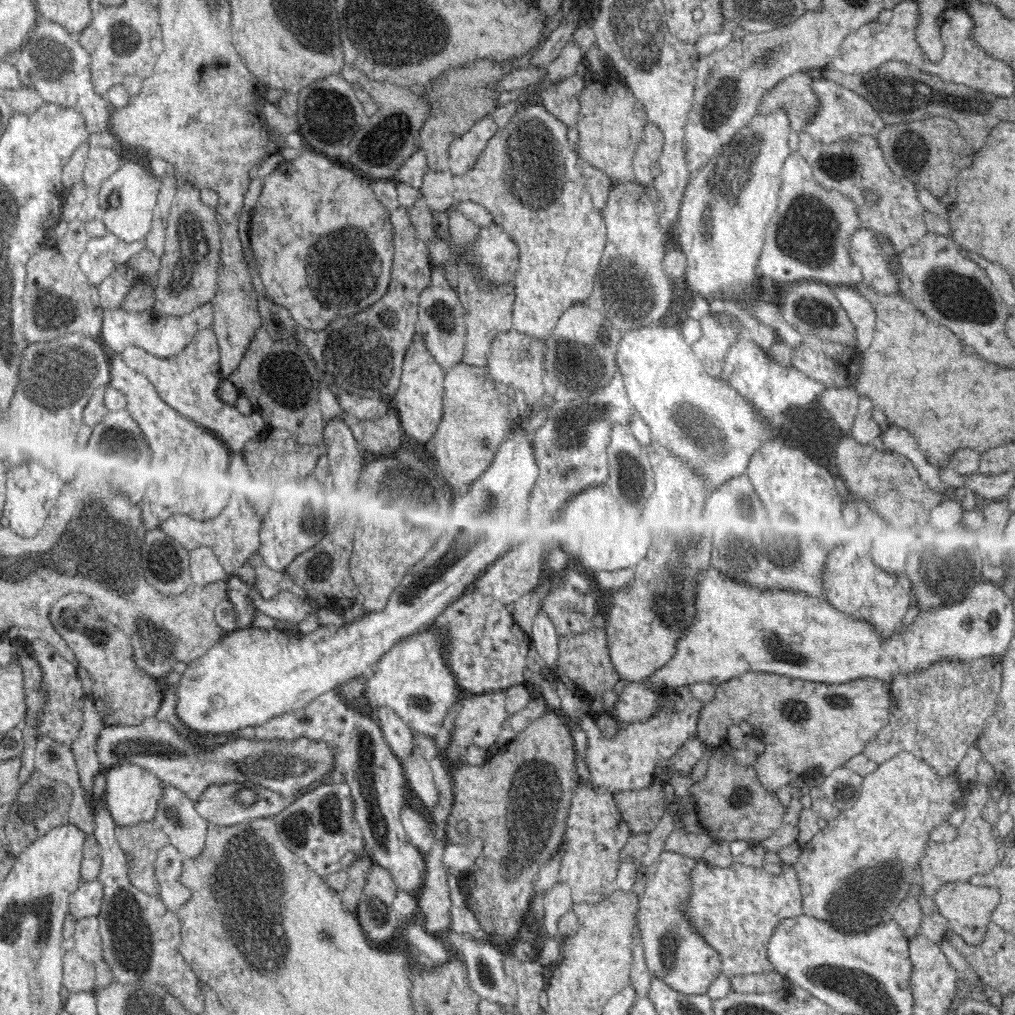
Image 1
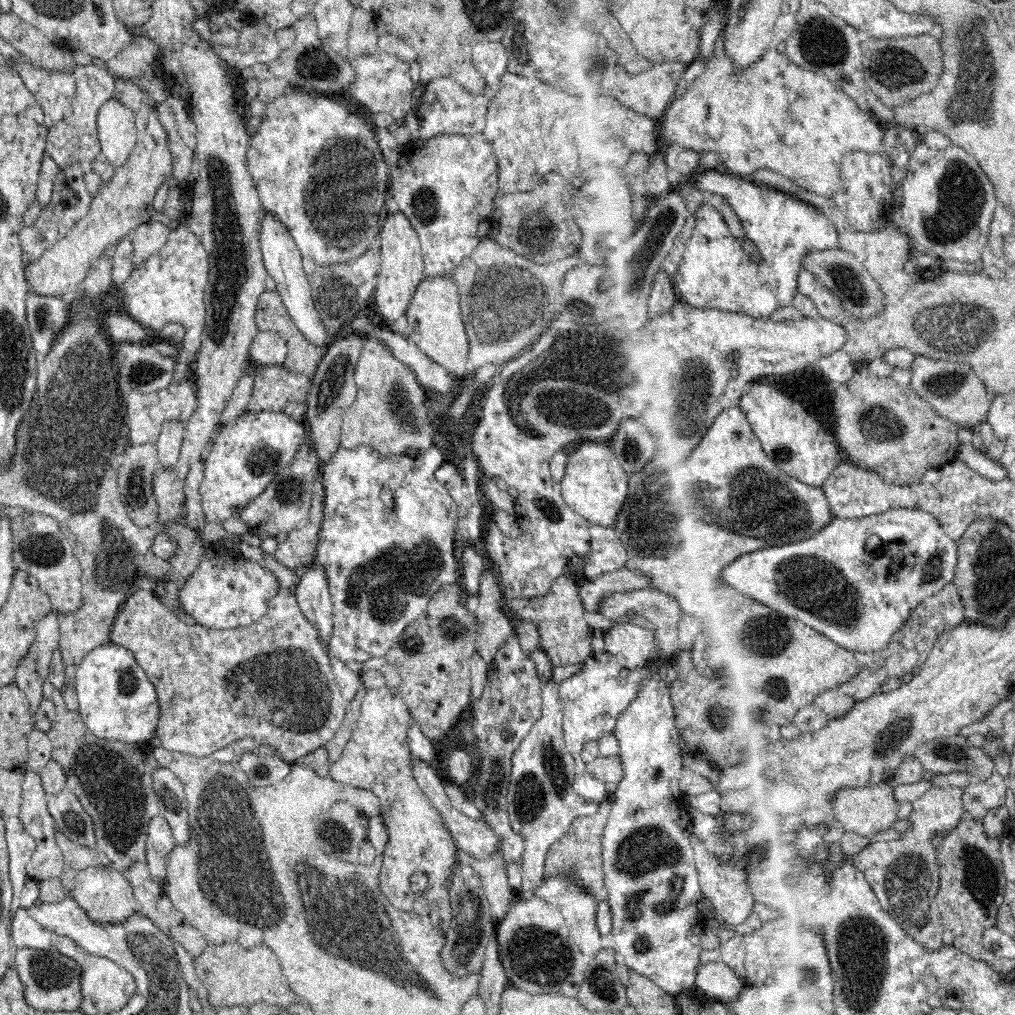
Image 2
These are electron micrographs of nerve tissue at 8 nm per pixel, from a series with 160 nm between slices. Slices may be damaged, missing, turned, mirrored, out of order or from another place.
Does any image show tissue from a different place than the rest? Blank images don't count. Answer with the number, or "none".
none

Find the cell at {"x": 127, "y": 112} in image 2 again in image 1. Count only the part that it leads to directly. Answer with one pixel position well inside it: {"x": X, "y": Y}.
{"x": 127, "y": 199}

